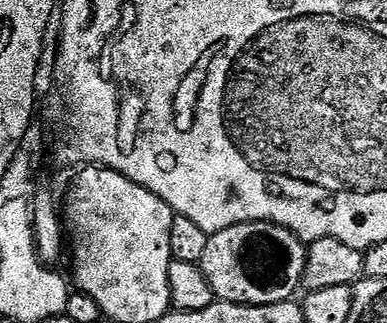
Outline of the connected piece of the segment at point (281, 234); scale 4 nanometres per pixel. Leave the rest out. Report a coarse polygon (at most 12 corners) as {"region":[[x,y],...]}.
{"region":[[275,223],[210,236],[215,300],[263,307],[302,287],[307,244]]}

